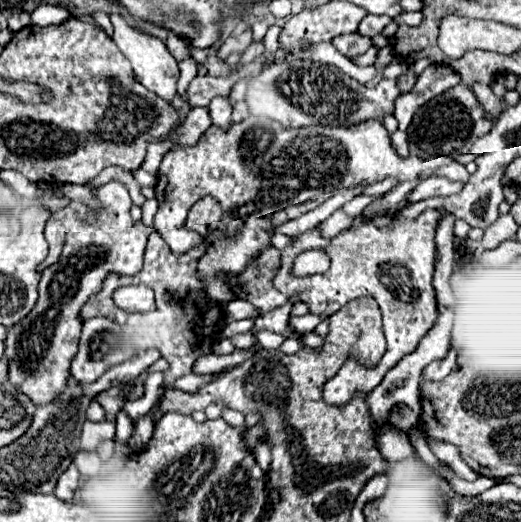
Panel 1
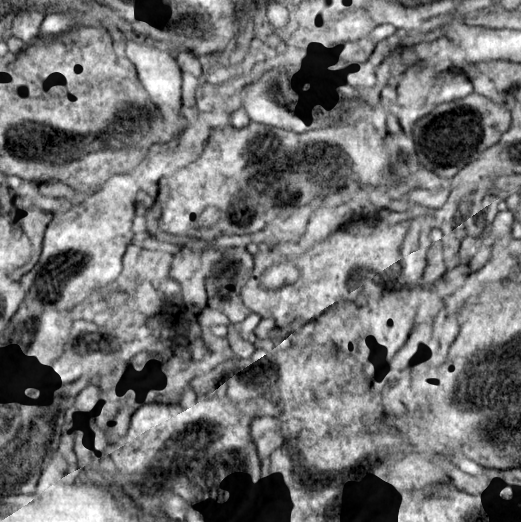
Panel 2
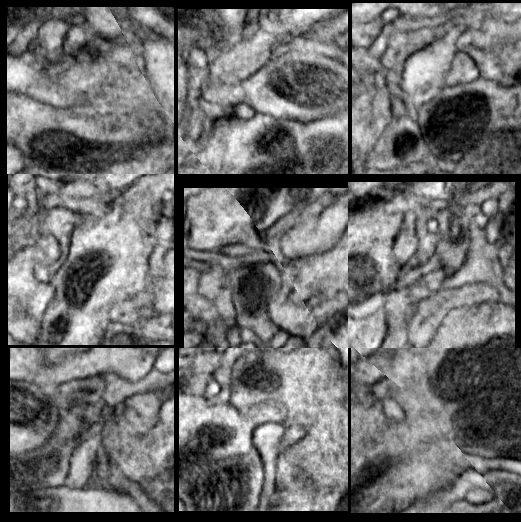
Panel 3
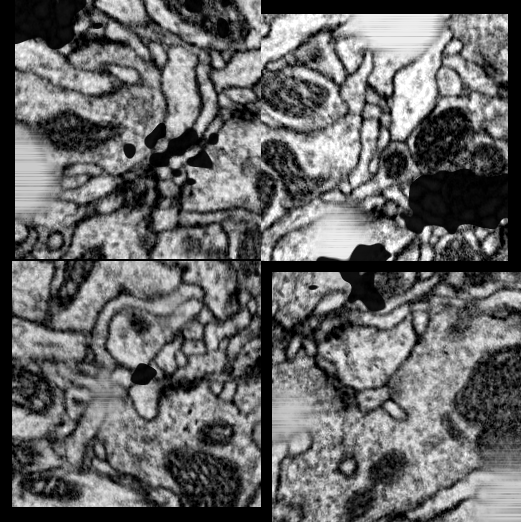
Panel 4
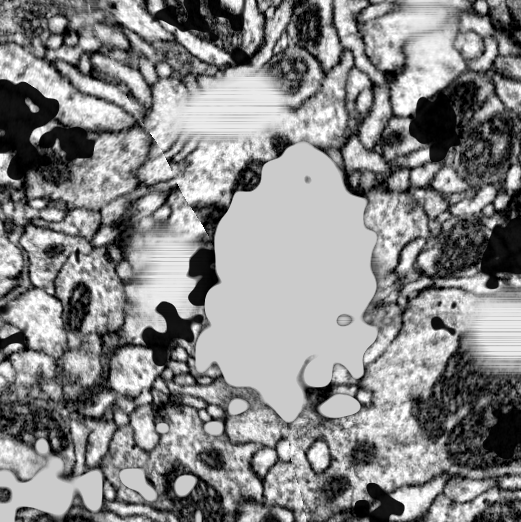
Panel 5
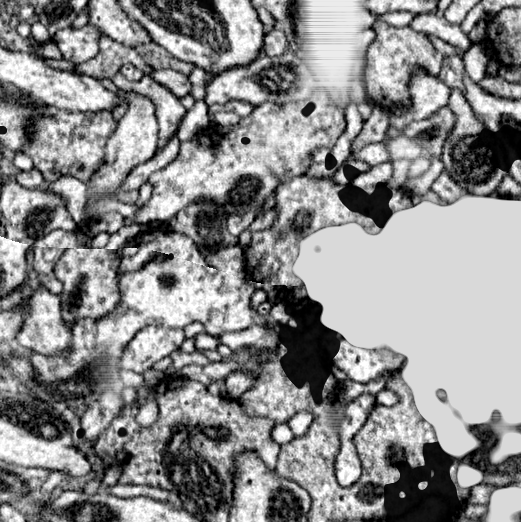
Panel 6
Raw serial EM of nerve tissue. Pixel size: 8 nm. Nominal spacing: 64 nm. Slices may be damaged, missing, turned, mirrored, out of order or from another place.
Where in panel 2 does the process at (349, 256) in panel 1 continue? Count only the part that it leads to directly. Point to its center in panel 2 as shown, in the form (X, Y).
(357, 275)

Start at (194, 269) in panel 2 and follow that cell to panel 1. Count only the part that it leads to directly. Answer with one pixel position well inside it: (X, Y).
(256, 170)

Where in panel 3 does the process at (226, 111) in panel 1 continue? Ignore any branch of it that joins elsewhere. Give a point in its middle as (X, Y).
(214, 111)

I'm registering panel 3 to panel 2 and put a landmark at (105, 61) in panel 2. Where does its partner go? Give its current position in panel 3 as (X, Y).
(130, 71)

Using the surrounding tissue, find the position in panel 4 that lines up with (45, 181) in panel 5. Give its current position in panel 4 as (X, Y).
(69, 146)

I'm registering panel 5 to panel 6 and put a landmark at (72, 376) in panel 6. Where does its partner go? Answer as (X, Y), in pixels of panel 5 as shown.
(79, 387)

